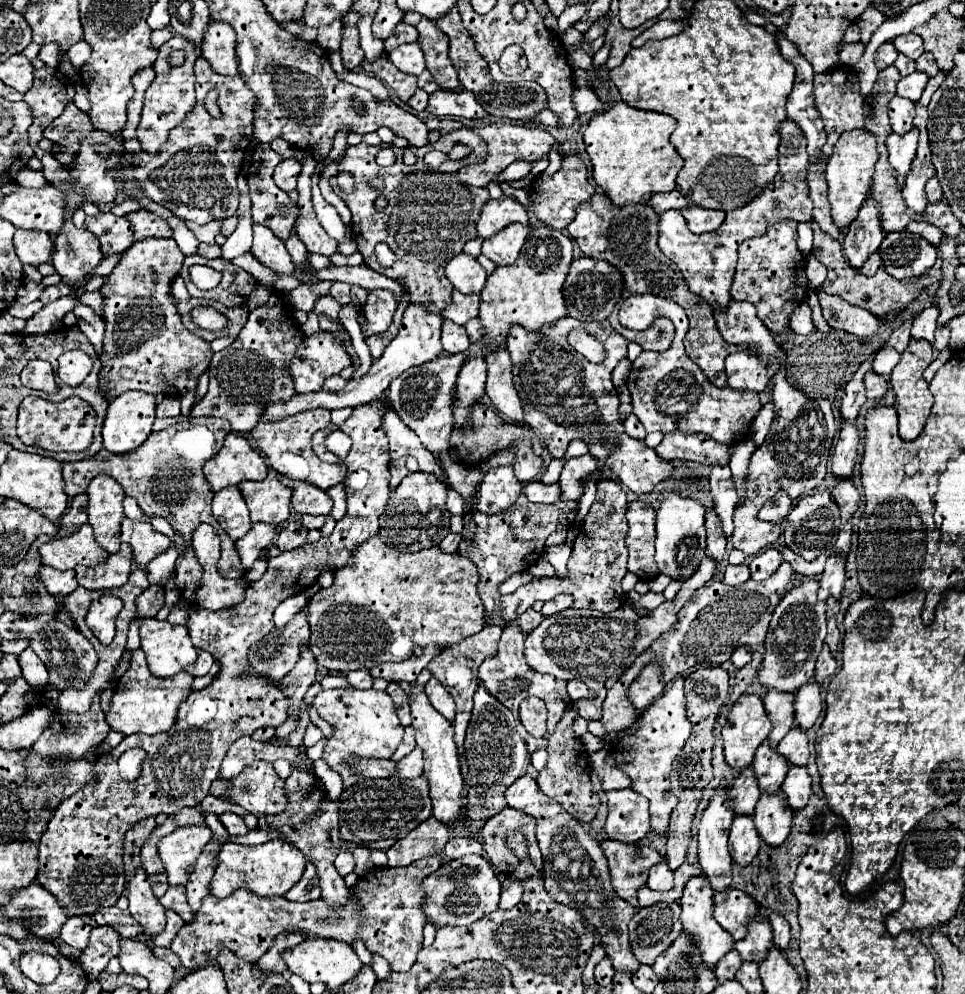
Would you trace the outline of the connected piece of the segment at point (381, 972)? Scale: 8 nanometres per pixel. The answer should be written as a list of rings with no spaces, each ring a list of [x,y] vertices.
[[[374,954],[372,968],[374,968],[374,972],[376,972],[376,976],[378,976],[378,978],[388,978],[388,974],[392,974],[390,964],[388,964],[382,956],[378,956],[378,954]]]

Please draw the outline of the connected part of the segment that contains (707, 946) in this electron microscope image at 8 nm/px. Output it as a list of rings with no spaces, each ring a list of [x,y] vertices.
[[[696,876],[696,878],[690,878],[686,888],[684,888],[684,894],[680,898],[680,908],[682,908],[682,914],[680,914],[680,922],[682,922],[682,928],[684,932],[692,938],[692,942],[696,944],[696,948],[700,950],[700,956],[702,956],[702,962],[706,968],[714,970],[718,960],[724,958],[730,950],[734,950],[734,938],[722,930],[722,926],[714,920],[712,916],[712,888],[708,886],[708,880],[704,876]]]

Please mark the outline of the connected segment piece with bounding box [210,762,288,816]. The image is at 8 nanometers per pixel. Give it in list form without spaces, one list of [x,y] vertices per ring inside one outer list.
[[[254,762],[252,766],[246,766],[242,774],[232,780],[230,788],[224,782],[212,782],[210,794],[230,796],[254,816],[280,814],[288,804],[284,796],[284,780],[268,762]]]

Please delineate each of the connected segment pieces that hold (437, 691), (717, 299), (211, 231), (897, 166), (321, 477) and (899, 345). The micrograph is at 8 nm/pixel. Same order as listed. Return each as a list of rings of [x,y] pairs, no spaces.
[[[430,678],[424,686],[428,698],[430,698],[430,704],[448,720],[454,718],[454,702],[452,702],[452,696],[446,692],[446,688],[436,680],[436,678]]]
[[[792,120],[780,122],[778,132],[780,132],[780,158],[778,158],[780,170],[774,176],[772,184],[768,184],[764,192],[756,196],[750,204],[728,212],[724,224],[716,232],[700,236],[692,234],[680,210],[666,210],[660,214],[658,222],[660,250],[680,268],[688,288],[694,294],[700,294],[712,308],[724,308],[732,300],[730,286],[738,260],[738,246],[742,244],[742,240],[762,236],[770,228],[770,224],[776,224],[786,218],[796,222],[812,220],[812,200],[808,198],[808,190],[804,190],[804,170],[808,168],[806,138],[800,126],[796,126],[796,122]]]
[[[186,222],[186,226],[192,230],[192,234],[198,238],[198,242],[206,242],[206,244],[212,244],[214,242],[214,236],[220,232],[220,222],[208,222],[208,224],[194,224],[194,222]]]
[[[916,128],[912,132],[900,136],[900,138],[892,138],[892,134],[886,138],[888,160],[890,160],[892,168],[896,170],[896,178],[900,184],[904,184],[904,178],[908,174],[912,158],[916,156],[916,142],[918,142]]]
[[[308,410],[308,414],[298,414],[296,418],[286,418],[284,422],[270,422],[270,424],[256,424],[252,430],[252,438],[256,446],[264,452],[268,464],[278,472],[288,472],[288,476],[314,476],[314,486],[320,490],[328,490],[346,478],[346,464],[340,460],[338,464],[326,464],[312,452],[312,434],[322,430],[330,424],[328,410]]]
[[[912,320],[902,322],[902,326],[892,332],[892,336],[890,336],[890,340],[886,342],[886,346],[892,346],[892,348],[896,348],[898,352],[902,352],[902,350],[908,346],[908,342],[910,342],[910,328],[912,328]]]

